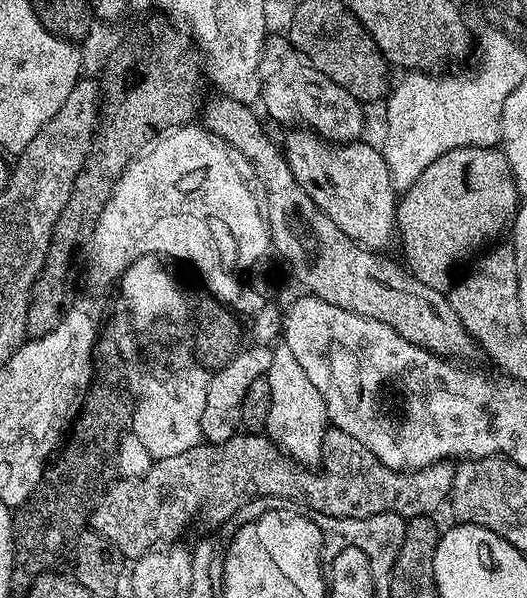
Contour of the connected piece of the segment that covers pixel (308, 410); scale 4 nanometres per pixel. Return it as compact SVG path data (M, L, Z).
M278 344L273 351L272 368L268 368L265 376L272 388L272 408L268 408L265 433L287 458L306 468L317 467L322 460L322 442L328 429L326 405L320 392L316 392L316 384L308 380L290 349Z

